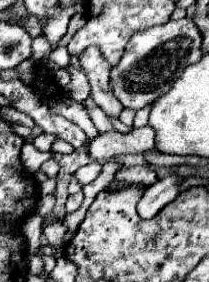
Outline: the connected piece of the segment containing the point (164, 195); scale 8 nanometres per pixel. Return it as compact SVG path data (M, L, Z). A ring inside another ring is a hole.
M169 174L165 178L161 178L159 182L147 186L143 198L137 204L139 216L141 218L153 218L163 206L173 202L177 198L177 194L179 194L179 188L181 188L183 180L185 180L185 176Z

